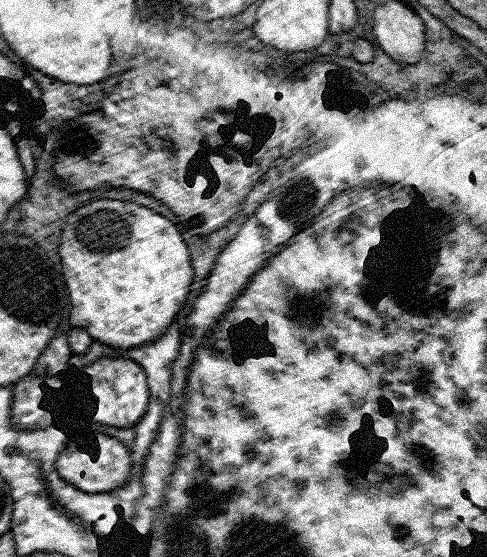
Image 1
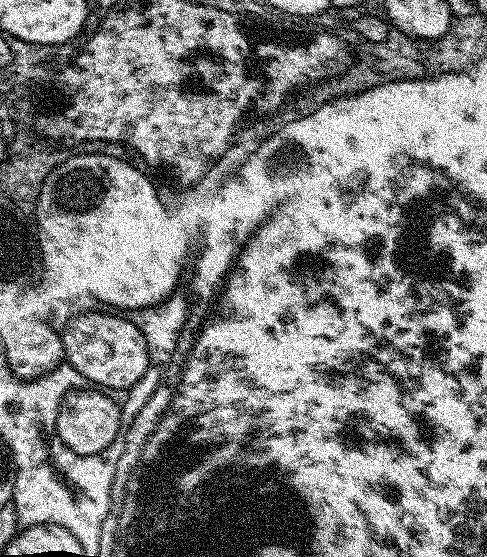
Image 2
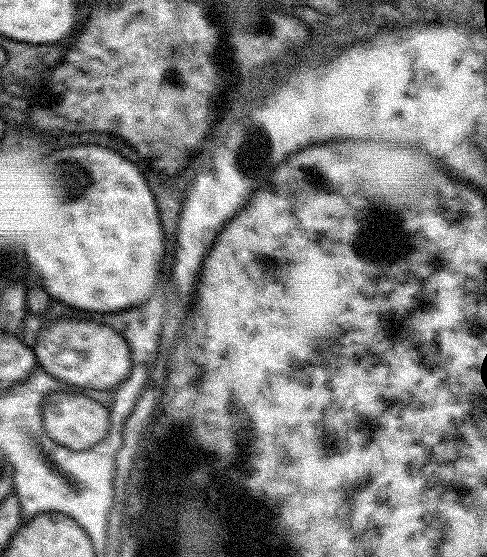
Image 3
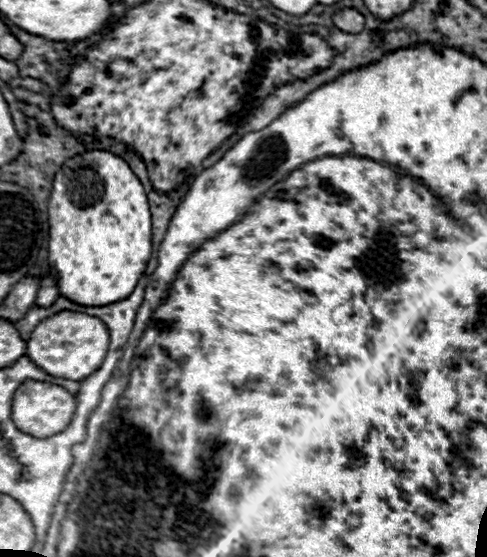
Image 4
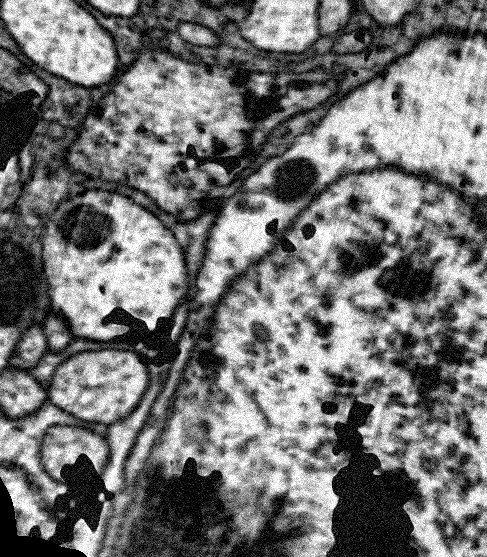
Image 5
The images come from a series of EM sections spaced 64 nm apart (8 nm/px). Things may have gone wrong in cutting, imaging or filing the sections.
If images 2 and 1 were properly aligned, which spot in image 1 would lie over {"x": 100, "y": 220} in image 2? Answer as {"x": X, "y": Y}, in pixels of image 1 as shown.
{"x": 123, "y": 256}

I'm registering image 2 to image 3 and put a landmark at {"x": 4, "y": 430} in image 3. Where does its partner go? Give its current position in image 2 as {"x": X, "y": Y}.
{"x": 17, "y": 424}

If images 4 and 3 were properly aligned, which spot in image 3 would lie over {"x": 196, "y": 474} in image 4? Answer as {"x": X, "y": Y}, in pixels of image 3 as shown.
{"x": 235, "y": 458}

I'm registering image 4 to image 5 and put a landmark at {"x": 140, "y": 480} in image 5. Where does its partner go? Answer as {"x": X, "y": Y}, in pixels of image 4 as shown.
{"x": 102, "y": 431}

